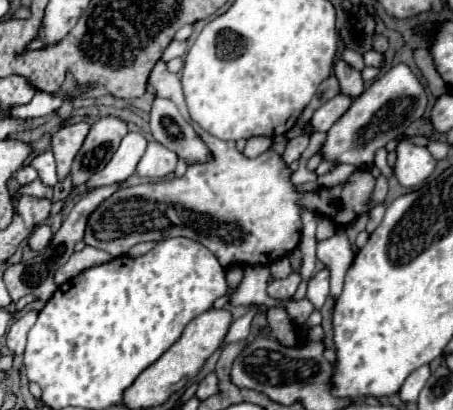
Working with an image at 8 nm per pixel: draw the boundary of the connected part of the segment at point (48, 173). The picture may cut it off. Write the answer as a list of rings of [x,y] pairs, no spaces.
[[[47,149],[39,155],[35,155],[35,159],[31,161],[31,167],[37,169],[39,173],[39,179],[45,183],[45,185],[55,185],[57,183],[57,175],[55,175],[55,159],[53,159],[53,153]]]

